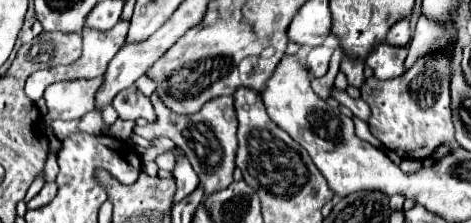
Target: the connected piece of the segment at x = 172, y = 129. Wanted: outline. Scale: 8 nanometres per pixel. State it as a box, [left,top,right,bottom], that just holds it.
[133,96,237,196]

